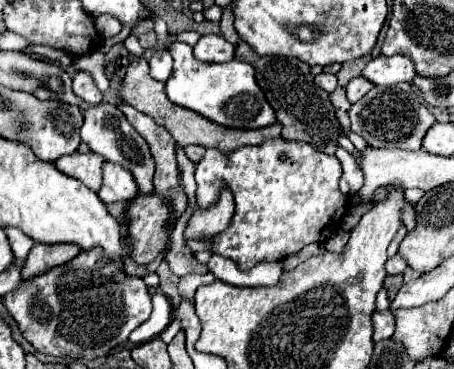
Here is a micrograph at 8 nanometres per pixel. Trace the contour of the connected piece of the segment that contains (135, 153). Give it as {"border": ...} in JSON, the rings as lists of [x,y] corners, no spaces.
{"border":[[[99,103],[95,107],[89,107],[85,111],[85,123],[81,127],[81,141],[91,147],[93,153],[99,153],[105,161],[117,163],[125,169],[129,169],[139,185],[141,195],[151,195],[153,193],[153,173],[155,173],[155,161],[151,157],[147,141],[131,127],[127,117],[123,117],[121,109],[111,103]]]}

